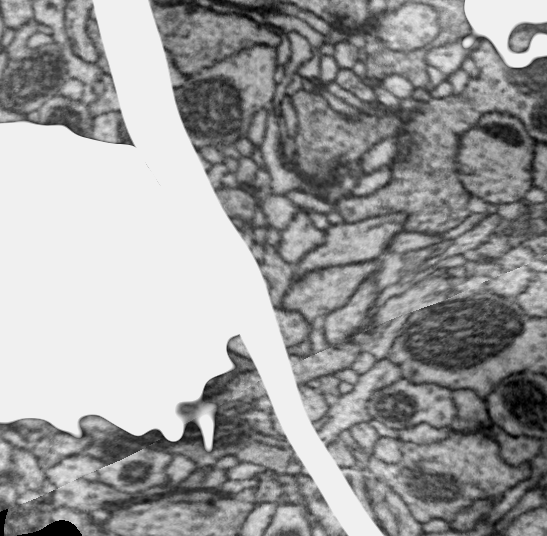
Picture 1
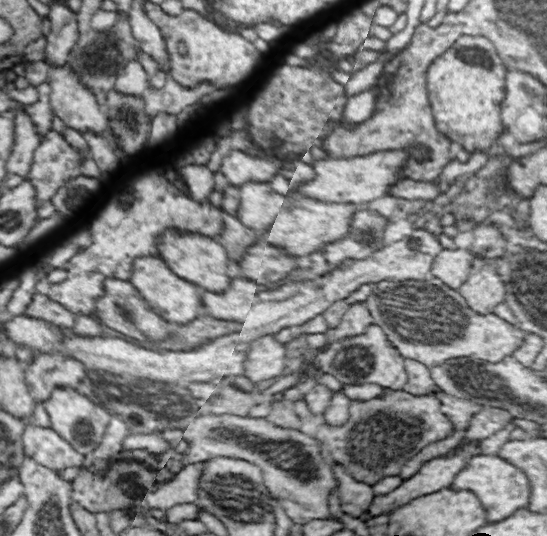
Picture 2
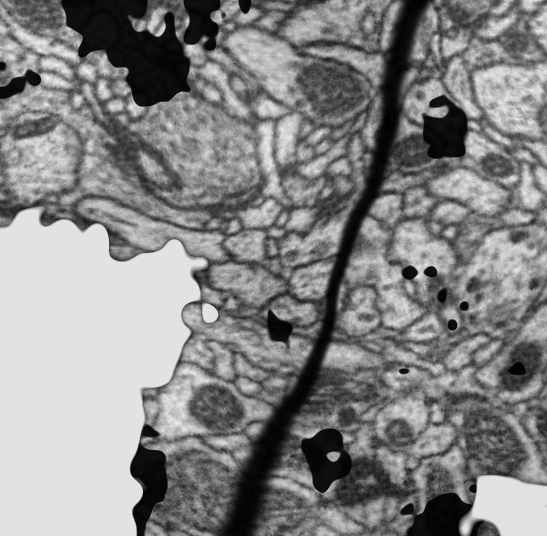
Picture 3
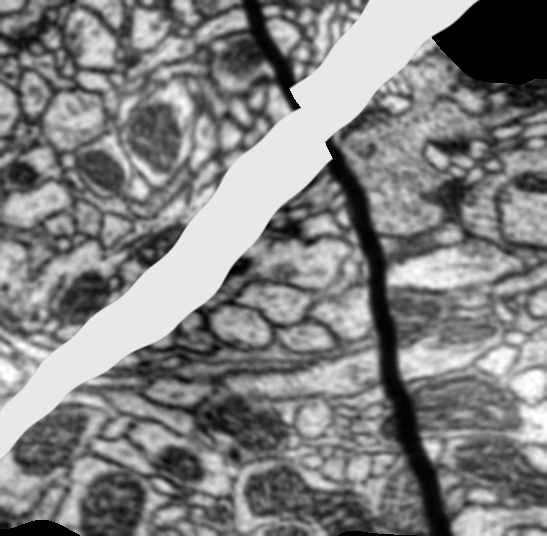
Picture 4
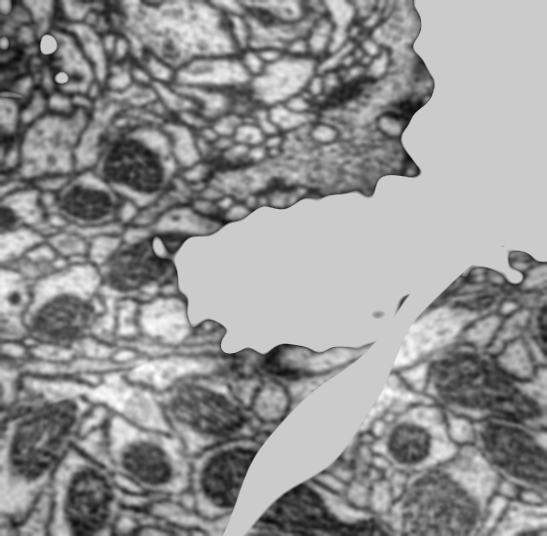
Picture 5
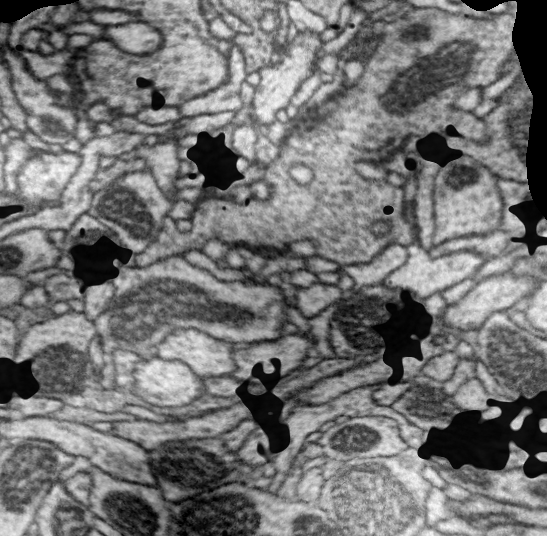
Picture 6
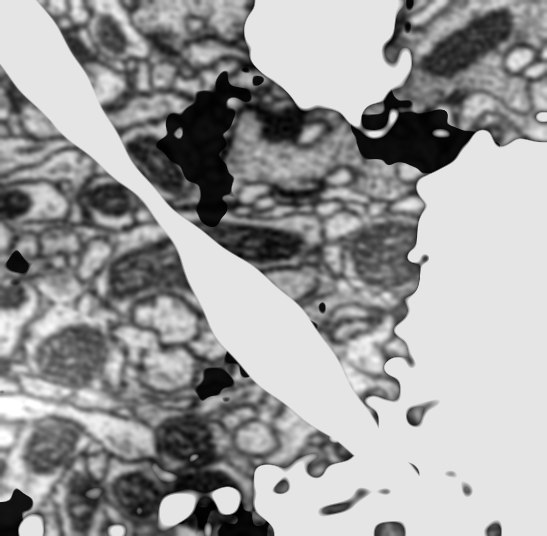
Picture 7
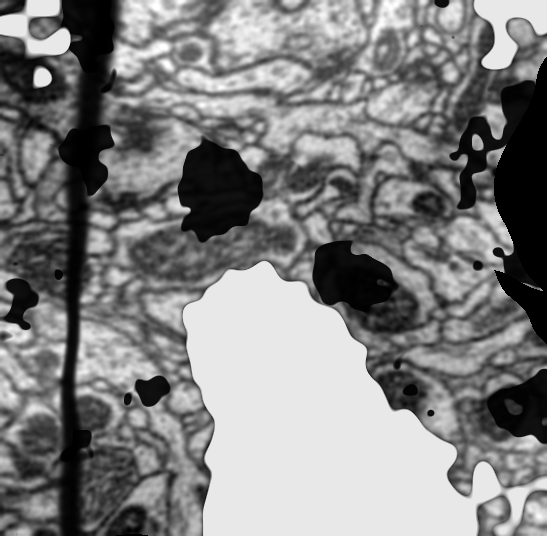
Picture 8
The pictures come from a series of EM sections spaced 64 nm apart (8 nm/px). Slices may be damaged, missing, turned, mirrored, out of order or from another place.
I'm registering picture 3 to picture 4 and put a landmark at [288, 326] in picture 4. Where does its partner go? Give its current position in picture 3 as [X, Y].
[311, 304]

